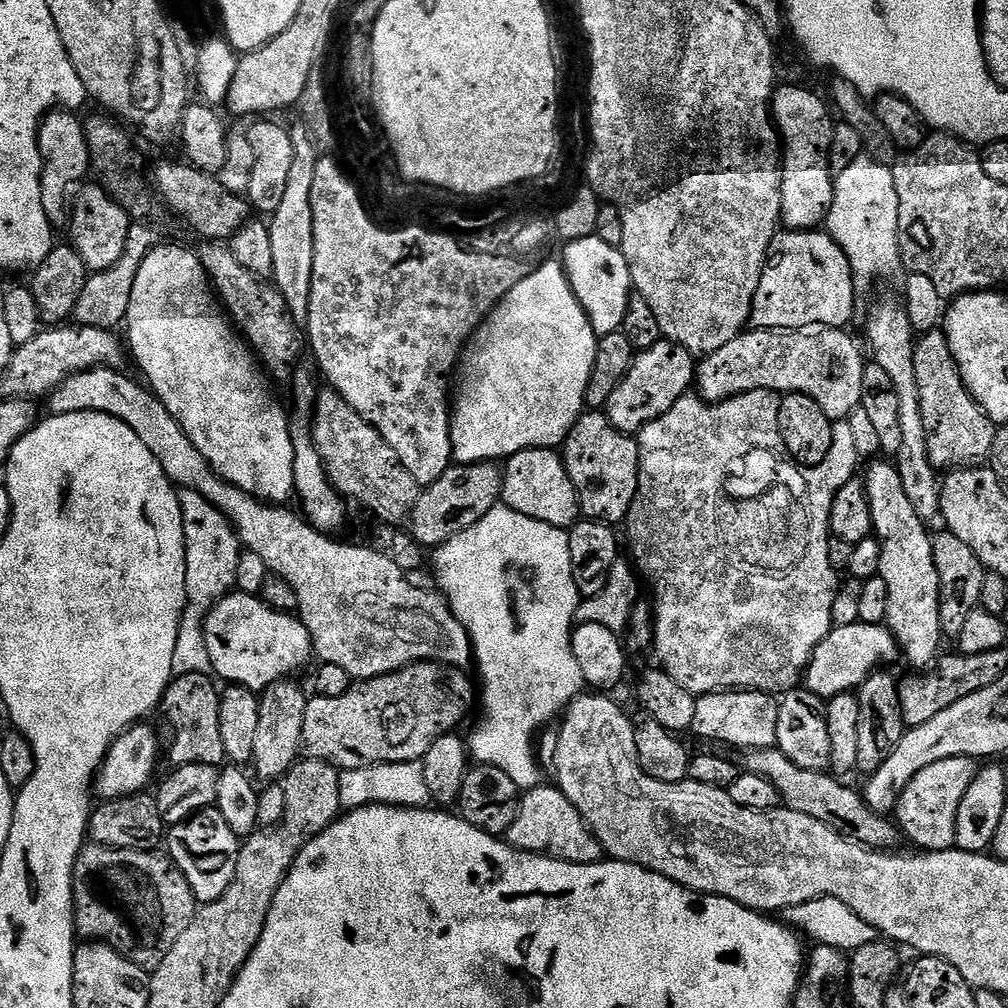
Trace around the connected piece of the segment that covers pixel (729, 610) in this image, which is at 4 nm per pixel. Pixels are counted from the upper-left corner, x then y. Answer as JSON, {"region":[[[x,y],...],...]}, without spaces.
{"region":[[[750,390],[746,394],[738,394],[729,400],[721,400],[719,404],[710,404],[707,400],[700,399],[699,395],[689,394],[678,398],[678,402],[674,402],[674,406],[670,406],[670,410],[666,410],[666,414],[662,414],[662,418],[654,418],[654,422],[650,422],[638,434],[638,443],[640,446],[640,473],[638,474],[638,490],[634,494],[634,502],[628,511],[626,527],[628,527],[628,544],[632,547],[631,559],[634,561],[634,567],[641,577],[652,587],[652,600],[654,605],[654,623],[652,626],[652,634],[654,637],[654,649],[656,648],[656,656],[662,665],[666,674],[670,674],[670,678],[674,678],[674,682],[678,682],[678,686],[690,690],[695,697],[704,696],[708,692],[726,692],[729,690],[751,690],[753,692],[767,692],[769,694],[783,694],[799,685],[808,666],[808,659],[812,657],[812,652],[818,646],[818,642],[822,642],[822,638],[826,638],[826,634],[831,632],[834,625],[832,615],[834,614],[834,600],[838,591],[838,583],[836,577],[838,572],[832,568],[830,562],[830,510],[834,506],[834,498],[838,494],[838,490],[842,490],[842,486],[846,482],[850,482],[857,475],[856,463],[861,463],[862,457],[858,454],[858,449],[854,446],[854,437],[850,431],[848,423],[844,422],[838,428],[838,446],[834,446],[830,450],[828,460],[836,463],[836,468],[840,472],[836,472],[832,476],[832,480],[824,480],[823,471],[820,468],[803,468],[792,459],[792,455],[786,450],[786,446],[782,442],[782,434],[778,430],[778,406],[780,405],[781,393],[771,392],[770,390]]]}

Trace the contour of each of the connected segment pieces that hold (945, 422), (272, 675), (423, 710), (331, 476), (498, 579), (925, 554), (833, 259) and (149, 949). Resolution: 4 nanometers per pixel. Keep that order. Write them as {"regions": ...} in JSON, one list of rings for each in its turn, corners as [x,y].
{"regions":[[[[943,331],[925,332],[916,341],[914,375],[918,378],[918,398],[922,402],[922,422],[926,422],[926,450],[937,470],[975,468],[992,455],[997,425],[964,385],[954,354]]],[[[233,590],[223,596],[218,603],[208,611],[204,619],[204,637],[206,650],[210,650],[210,662],[214,673],[221,681],[228,684],[246,686],[251,692],[261,693],[274,682],[291,677],[292,672],[304,668],[308,659],[313,659],[312,639],[306,626],[295,615],[279,612],[266,606],[259,596],[247,596],[245,592]]],[[[421,662],[407,664],[396,672],[375,676],[353,683],[346,694],[338,698],[313,695],[306,706],[306,718],[302,722],[302,752],[309,760],[325,760],[341,770],[365,768],[371,764],[397,764],[411,760],[423,761],[426,750],[438,738],[448,732],[456,732],[459,724],[468,716],[472,699],[478,692],[472,689],[467,671],[446,664]]],[[[324,390],[316,398],[316,414],[312,417],[312,437],[318,454],[328,469],[328,481],[349,501],[360,500],[380,522],[397,526],[411,517],[422,491],[421,485],[402,466],[398,454],[354,406],[350,406],[337,392]]],[[[497,506],[490,510],[490,514],[486,514],[482,518],[478,518],[478,522],[474,522],[474,526],[470,526],[466,530],[462,530],[458,534],[454,534],[454,538],[447,540],[445,544],[441,544],[435,549],[433,558],[430,560],[430,568],[436,571],[436,584],[441,596],[448,601],[450,610],[458,618],[458,622],[464,624],[464,629],[468,631],[468,637],[472,639],[472,654],[474,657],[474,668],[480,671],[480,680],[484,683],[484,692],[482,688],[482,700],[484,696],[484,717],[480,720],[480,725],[476,728],[472,740],[470,736],[470,756],[476,764],[493,764],[498,766],[498,770],[506,770],[506,774],[510,774],[510,778],[514,778],[514,782],[522,790],[529,788],[541,787],[540,772],[542,776],[542,765],[538,759],[538,748],[534,741],[537,739],[538,733],[552,720],[552,716],[559,717],[561,713],[567,709],[568,705],[585,691],[586,683],[583,678],[583,672],[578,666],[577,659],[571,650],[572,631],[574,629],[574,621],[576,612],[580,608],[582,599],[578,586],[574,586],[574,574],[570,570],[570,538],[568,532],[562,528],[555,528],[546,522],[538,522],[534,518],[526,518],[526,514],[518,514],[518,510]]],[[[876,458],[869,464],[872,465],[869,466],[868,473],[863,473],[862,479],[866,486],[868,501],[870,502],[870,518],[872,519],[874,535],[876,539],[880,541],[880,570],[878,575],[885,580],[886,588],[889,591],[889,610],[886,626],[892,631],[892,636],[895,638],[902,656],[905,656],[905,658],[916,667],[913,669],[924,670],[929,666],[935,665],[942,652],[942,649],[940,649],[940,640],[942,641],[942,629],[940,627],[940,579],[938,578],[938,566],[934,566],[934,550],[932,549],[933,533],[931,531],[928,532],[929,525],[918,514],[918,510],[914,510],[913,503],[910,502],[906,490],[902,487],[900,471],[896,468],[895,463],[888,458]]],[[[777,231],[768,254],[752,303],[752,328],[849,327],[858,289],[842,246],[827,231]]],[[[88,842],[76,855],[72,875],[77,933],[85,941],[110,945],[145,970],[156,969],[170,954],[170,946],[182,938],[198,911],[190,882],[167,855],[160,854],[156,850],[114,850]]]]}

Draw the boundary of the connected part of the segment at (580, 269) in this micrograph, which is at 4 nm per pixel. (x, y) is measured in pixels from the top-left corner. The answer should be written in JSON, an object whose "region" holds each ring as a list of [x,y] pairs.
{"region":[[[587,236],[577,240],[569,240],[563,245],[562,263],[564,272],[568,275],[570,286],[588,316],[592,329],[597,337],[614,334],[624,327],[626,306],[634,295],[630,266],[619,248],[602,242],[597,236]]]}

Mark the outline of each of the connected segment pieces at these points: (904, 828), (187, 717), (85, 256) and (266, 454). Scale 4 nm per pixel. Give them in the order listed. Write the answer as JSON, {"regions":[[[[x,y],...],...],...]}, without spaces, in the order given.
{"regions":[[[[951,756],[942,758],[942,762],[930,762],[914,778],[910,786],[902,790],[902,798],[896,804],[895,823],[901,833],[913,840],[917,849],[926,852],[946,852],[956,848],[956,819],[958,806],[974,782],[978,764],[971,756]]],[[[182,674],[175,677],[168,689],[164,691],[162,701],[162,713],[168,719],[172,727],[172,741],[166,744],[166,760],[168,756],[169,765],[179,766],[181,764],[214,764],[217,766],[225,763],[226,757],[222,750],[222,730],[218,719],[218,706],[220,705],[221,689],[216,688],[217,681],[208,674]]],[[[85,183],[75,193],[70,204],[70,243],[78,250],[78,254],[82,254],[82,260],[86,262],[89,273],[110,270],[110,266],[114,266],[114,262],[122,258],[122,252],[126,250],[128,231],[133,223],[117,197],[99,183],[92,183]]],[[[161,242],[153,252],[146,254],[146,262],[142,262],[138,278],[134,278],[127,328],[126,344],[131,359],[133,356],[140,367],[139,375],[182,426],[186,438],[198,446],[198,454],[206,458],[221,478],[238,486],[238,490],[269,504],[287,505],[296,491],[289,413],[285,405],[283,408],[276,401],[268,385],[269,377],[256,353],[241,339],[226,315],[209,281],[208,272],[195,251]]]]}

